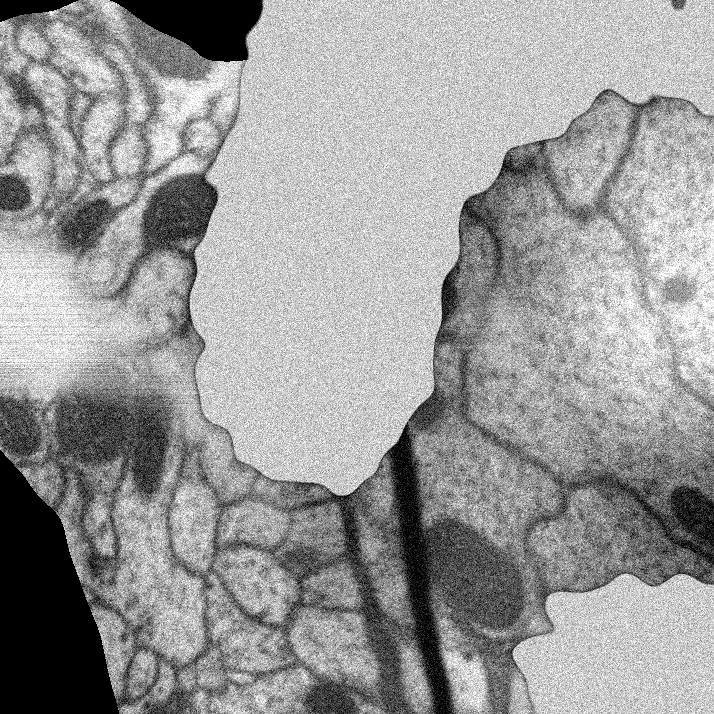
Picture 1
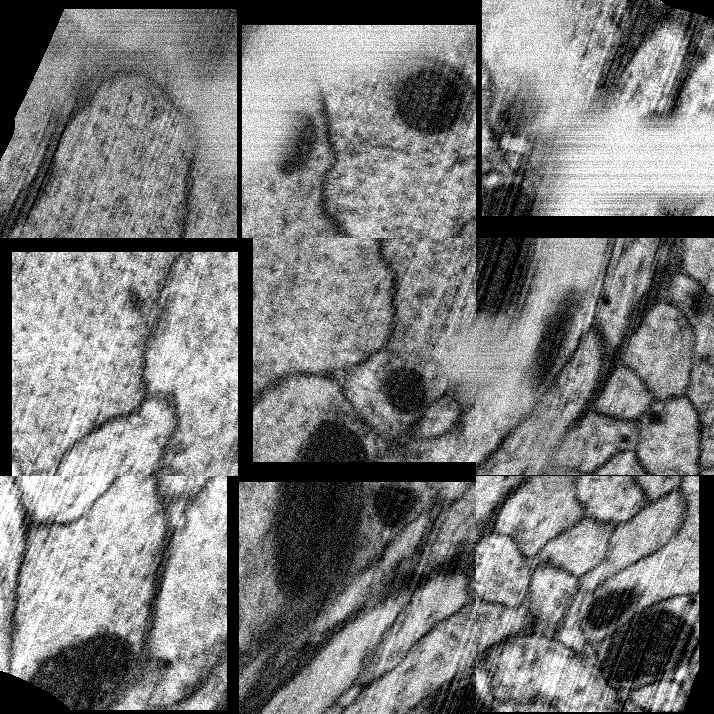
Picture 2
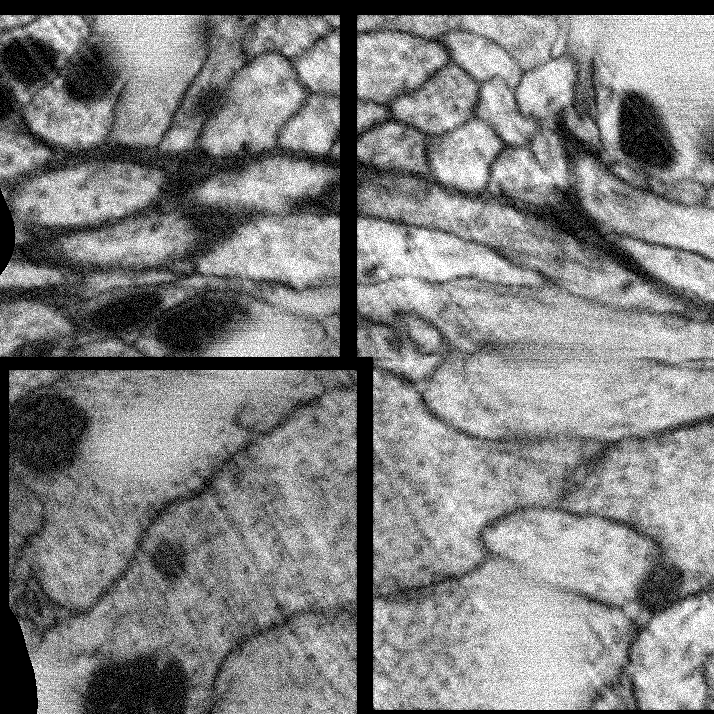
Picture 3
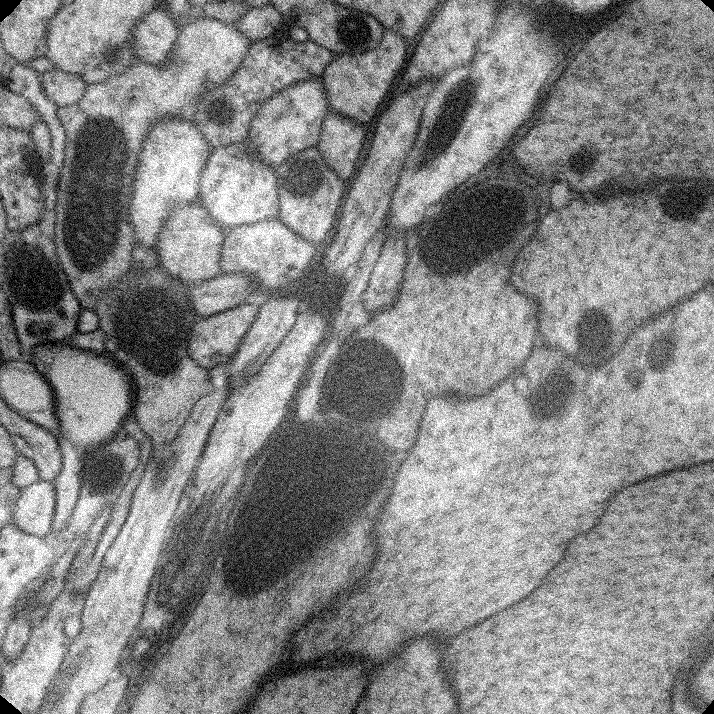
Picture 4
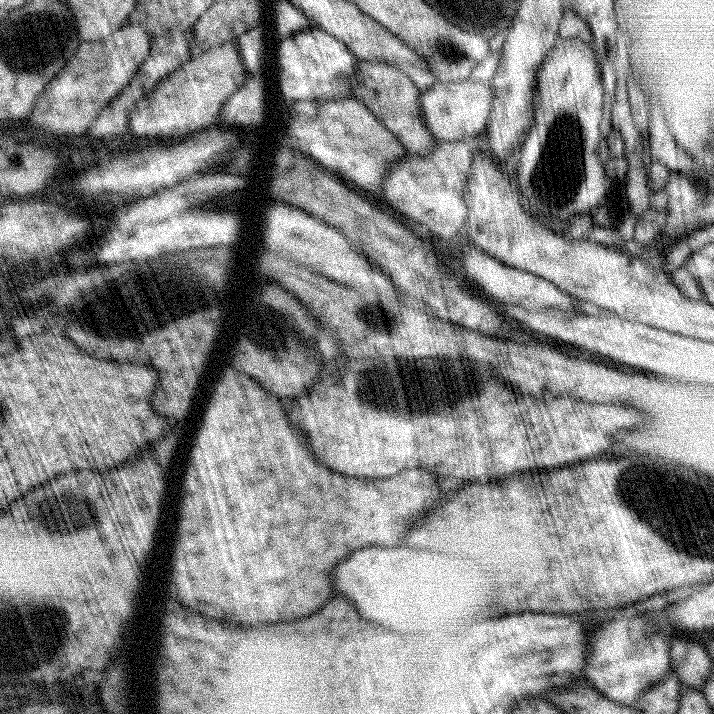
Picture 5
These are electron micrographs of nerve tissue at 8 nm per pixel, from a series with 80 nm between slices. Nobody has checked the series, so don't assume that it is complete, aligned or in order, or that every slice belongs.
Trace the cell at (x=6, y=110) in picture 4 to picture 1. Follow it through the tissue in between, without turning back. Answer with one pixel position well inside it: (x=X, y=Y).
(x=165, y=606)

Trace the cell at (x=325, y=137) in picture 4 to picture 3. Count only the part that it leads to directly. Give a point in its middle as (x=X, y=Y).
(x=320, y=119)

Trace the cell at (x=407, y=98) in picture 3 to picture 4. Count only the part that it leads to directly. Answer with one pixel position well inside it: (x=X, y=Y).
(x=239, y=188)

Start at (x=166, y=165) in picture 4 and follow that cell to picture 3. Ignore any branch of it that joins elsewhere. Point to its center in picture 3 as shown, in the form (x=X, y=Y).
(x=480, y=59)

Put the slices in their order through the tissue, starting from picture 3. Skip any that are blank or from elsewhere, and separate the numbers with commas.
3, 5, 2, 1, 4

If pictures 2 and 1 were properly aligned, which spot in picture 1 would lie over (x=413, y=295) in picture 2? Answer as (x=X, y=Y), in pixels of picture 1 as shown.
(x=492, y=469)

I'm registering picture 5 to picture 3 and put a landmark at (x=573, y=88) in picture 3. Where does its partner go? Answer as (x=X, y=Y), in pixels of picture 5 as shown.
(x=502, y=108)

